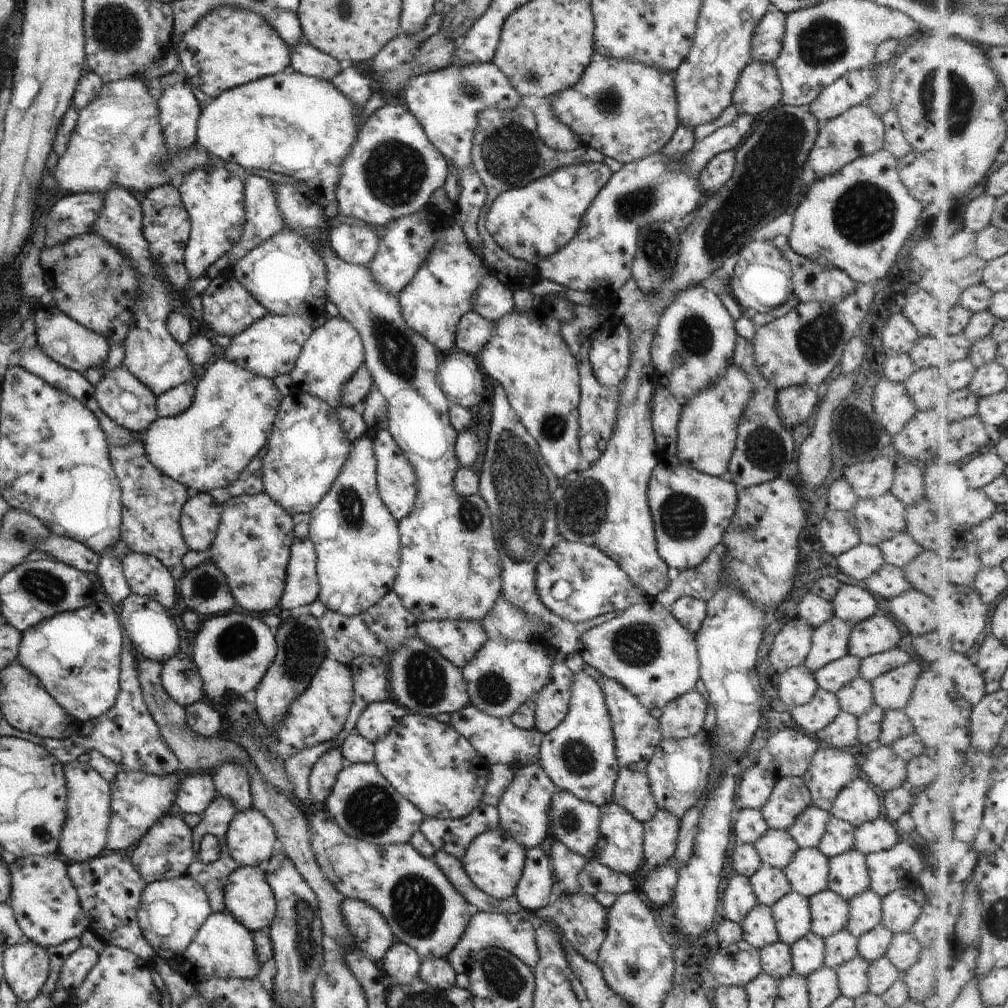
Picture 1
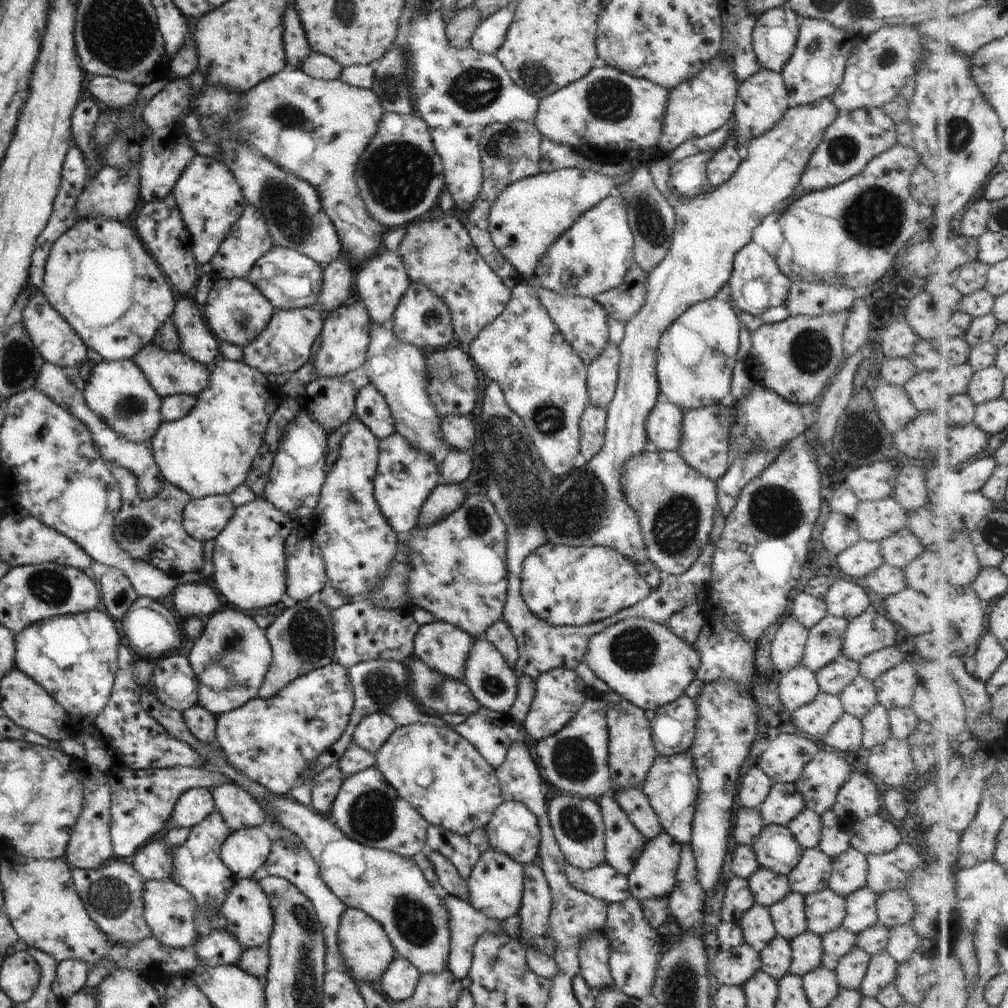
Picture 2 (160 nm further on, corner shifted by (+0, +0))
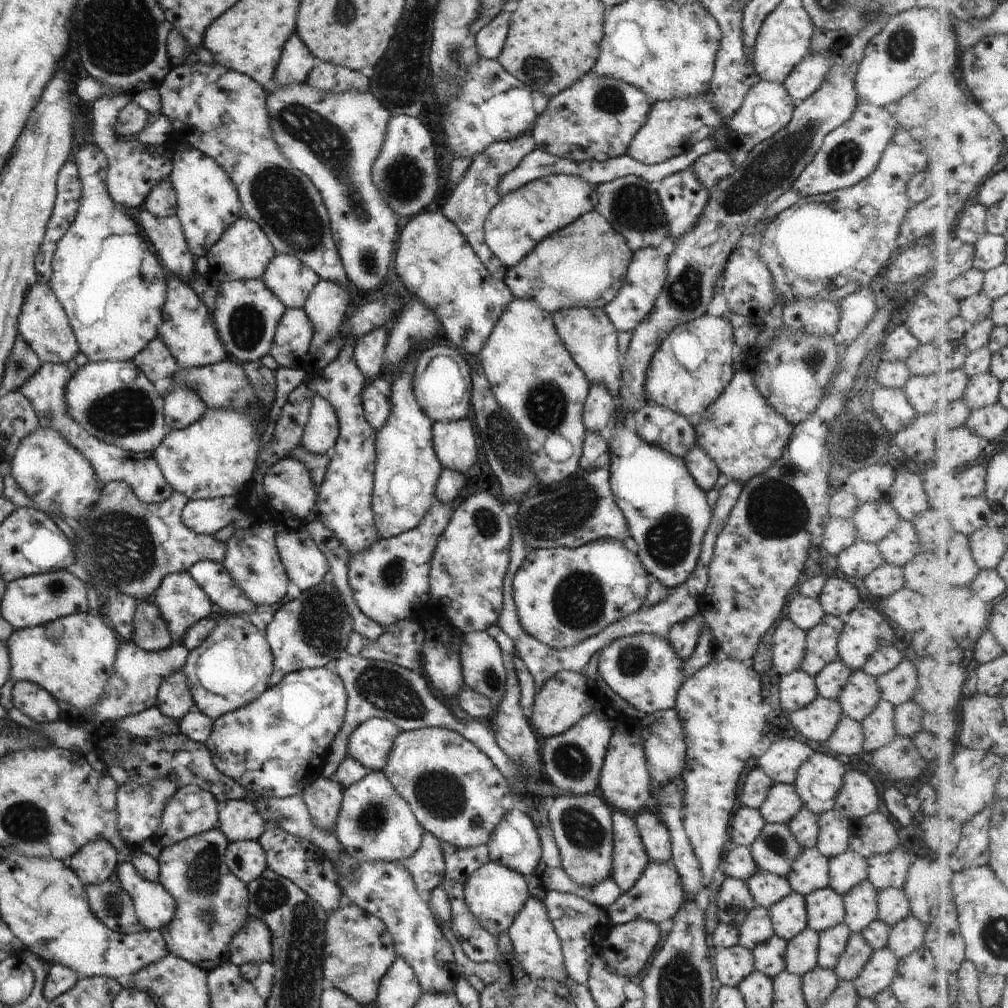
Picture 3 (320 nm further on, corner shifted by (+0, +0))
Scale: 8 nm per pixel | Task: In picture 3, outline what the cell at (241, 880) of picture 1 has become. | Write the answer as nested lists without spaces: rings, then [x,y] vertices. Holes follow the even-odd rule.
[[[250,914],[246,916],[244,920],[244,926],[240,930],[234,932],[234,938],[230,942],[230,963],[236,967],[242,966],[242,964],[262,964],[262,962],[272,961],[272,940],[270,937],[270,930],[268,926],[264,924],[264,920],[258,920],[258,918],[252,918]]]

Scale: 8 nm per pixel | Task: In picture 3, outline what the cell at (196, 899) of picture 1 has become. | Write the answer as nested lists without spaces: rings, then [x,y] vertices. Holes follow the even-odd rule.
[[[128,859],[117,864],[114,877],[130,894],[136,917],[144,924],[144,929],[159,931],[172,924],[176,918],[176,898],[170,896],[166,888],[162,888],[157,881],[140,876]]]

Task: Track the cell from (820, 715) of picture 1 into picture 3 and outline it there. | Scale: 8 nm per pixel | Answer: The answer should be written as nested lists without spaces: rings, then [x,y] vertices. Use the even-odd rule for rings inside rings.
[[[818,697],[805,708],[789,714],[796,731],[804,738],[816,742],[826,742],[844,716],[837,700],[823,697]]]

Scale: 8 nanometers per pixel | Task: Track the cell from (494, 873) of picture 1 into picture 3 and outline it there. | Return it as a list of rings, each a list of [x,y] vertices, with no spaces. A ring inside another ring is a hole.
[[[495,861],[485,863],[481,868],[472,872],[465,880],[464,893],[466,906],[476,916],[482,928],[492,932],[498,938],[500,934],[508,933],[508,928],[516,919],[516,914],[524,909],[529,898],[525,877]]]

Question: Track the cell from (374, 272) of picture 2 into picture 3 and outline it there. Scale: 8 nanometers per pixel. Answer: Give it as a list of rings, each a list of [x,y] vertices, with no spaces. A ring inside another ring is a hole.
[[[382,326],[357,340],[354,348],[354,362],[368,380],[379,377],[382,372],[382,366],[386,362],[385,349],[388,333],[388,326]]]

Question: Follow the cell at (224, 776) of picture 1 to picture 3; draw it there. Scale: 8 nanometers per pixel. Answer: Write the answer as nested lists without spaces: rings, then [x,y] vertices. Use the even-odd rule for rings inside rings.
[[[247,800],[218,802],[218,827],[228,843],[256,840],[273,827],[258,814],[256,806]]]

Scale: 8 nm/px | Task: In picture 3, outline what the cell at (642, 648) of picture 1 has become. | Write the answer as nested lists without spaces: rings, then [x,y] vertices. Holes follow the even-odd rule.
[[[654,634],[620,636],[598,653],[598,673],[602,679],[620,698],[646,715],[675,709],[678,692],[688,678],[683,664],[672,644]]]

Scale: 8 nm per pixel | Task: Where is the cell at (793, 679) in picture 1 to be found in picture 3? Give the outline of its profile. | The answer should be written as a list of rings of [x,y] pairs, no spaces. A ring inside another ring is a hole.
[[[801,669],[784,675],[778,686],[780,688],[781,705],[783,710],[788,713],[805,708],[819,697],[815,678]]]

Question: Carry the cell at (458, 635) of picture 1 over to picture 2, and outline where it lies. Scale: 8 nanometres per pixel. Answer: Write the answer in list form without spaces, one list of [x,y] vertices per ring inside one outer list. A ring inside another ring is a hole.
[[[444,621],[420,625],[413,638],[413,654],[446,678],[465,682],[465,662],[473,636]]]

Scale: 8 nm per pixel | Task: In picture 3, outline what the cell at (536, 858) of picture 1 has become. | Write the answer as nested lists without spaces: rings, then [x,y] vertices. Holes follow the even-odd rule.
[[[529,896],[524,909],[516,914],[516,919],[508,928],[508,936],[514,948],[516,962],[520,964],[520,968],[530,978],[534,978],[534,980],[538,980],[538,978],[540,980],[556,980],[556,982],[566,986],[566,980],[569,980],[569,977],[564,970],[562,944],[550,921],[544,900]]]

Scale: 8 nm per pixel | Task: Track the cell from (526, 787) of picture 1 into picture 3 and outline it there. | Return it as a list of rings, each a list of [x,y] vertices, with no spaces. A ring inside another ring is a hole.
[[[521,809],[508,810],[487,843],[490,861],[524,877],[534,874],[541,858],[541,841],[534,820]]]

